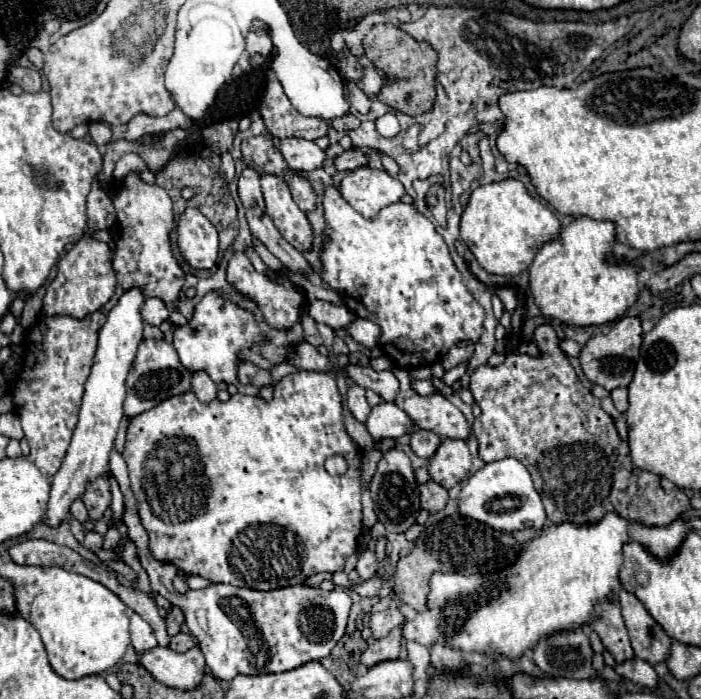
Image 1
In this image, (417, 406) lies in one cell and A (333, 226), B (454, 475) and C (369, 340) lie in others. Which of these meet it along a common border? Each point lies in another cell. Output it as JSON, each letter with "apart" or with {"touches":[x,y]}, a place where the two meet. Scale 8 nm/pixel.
{"A":{"touches":[401,367]},"B":{"touches":[454,438]},"C":"apart"}

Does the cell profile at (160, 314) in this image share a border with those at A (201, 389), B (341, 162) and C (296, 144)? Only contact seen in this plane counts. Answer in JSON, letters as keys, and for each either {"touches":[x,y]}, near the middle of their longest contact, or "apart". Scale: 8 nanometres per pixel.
{"A":"apart","B":"apart","C":"apart"}

